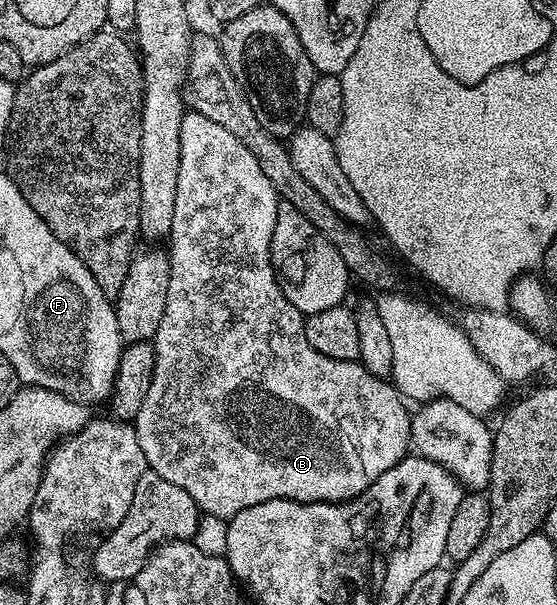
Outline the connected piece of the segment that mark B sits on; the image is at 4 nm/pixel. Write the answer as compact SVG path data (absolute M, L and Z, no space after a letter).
M184 111L181 118L181 170L177 174L177 206L173 206L173 226L169 237L169 294L165 298L161 326L157 326L153 341L153 383L145 394L145 402L141 402L141 410L137 410L133 427L137 442L141 442L141 454L145 454L148 469L161 474L165 482L181 486L181 490L193 498L200 513L209 516L230 518L249 506L257 506L257 502L270 500L296 500L306 504L339 504L342 500L351 500L354 496L360 496L370 484L377 482L385 470L393 470L393 466L397 466L397 462L401 462L411 448L411 412L394 383L377 378L365 370L358 360L325 358L325 354L309 346L303 325L304 313L299 312L289 298L285 298L271 261L273 230L280 203L279 193L273 182L265 178L261 166L257 166L257 158L253 158L253 154L249 154L249 150L245 150L245 146L241 146L241 142L237 142L229 130L225 130L225 126L217 126L217 122L205 118L205 114Z

